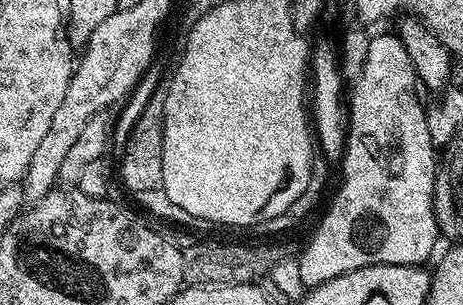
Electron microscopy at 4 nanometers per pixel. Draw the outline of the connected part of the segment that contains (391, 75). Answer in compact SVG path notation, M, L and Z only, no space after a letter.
M398 32L375 33L369 43L369 55L366 56L364 70L360 77L349 89L349 124L347 127L347 143L343 151L341 168L343 168L343 186L335 193L327 214L319 221L311 242L303 249L303 254L298 254L297 260L301 267L301 279L304 286L320 285L329 279L337 279L337 275L345 275L349 271L357 271L361 267L370 265L423 265L432 260L431 252L435 249L435 240L440 240L439 224L435 218L435 171L437 168L437 147L429 135L427 122L427 109L419 102L415 94L417 78L415 68L409 63L409 55L405 51L405 43L401 43Z

